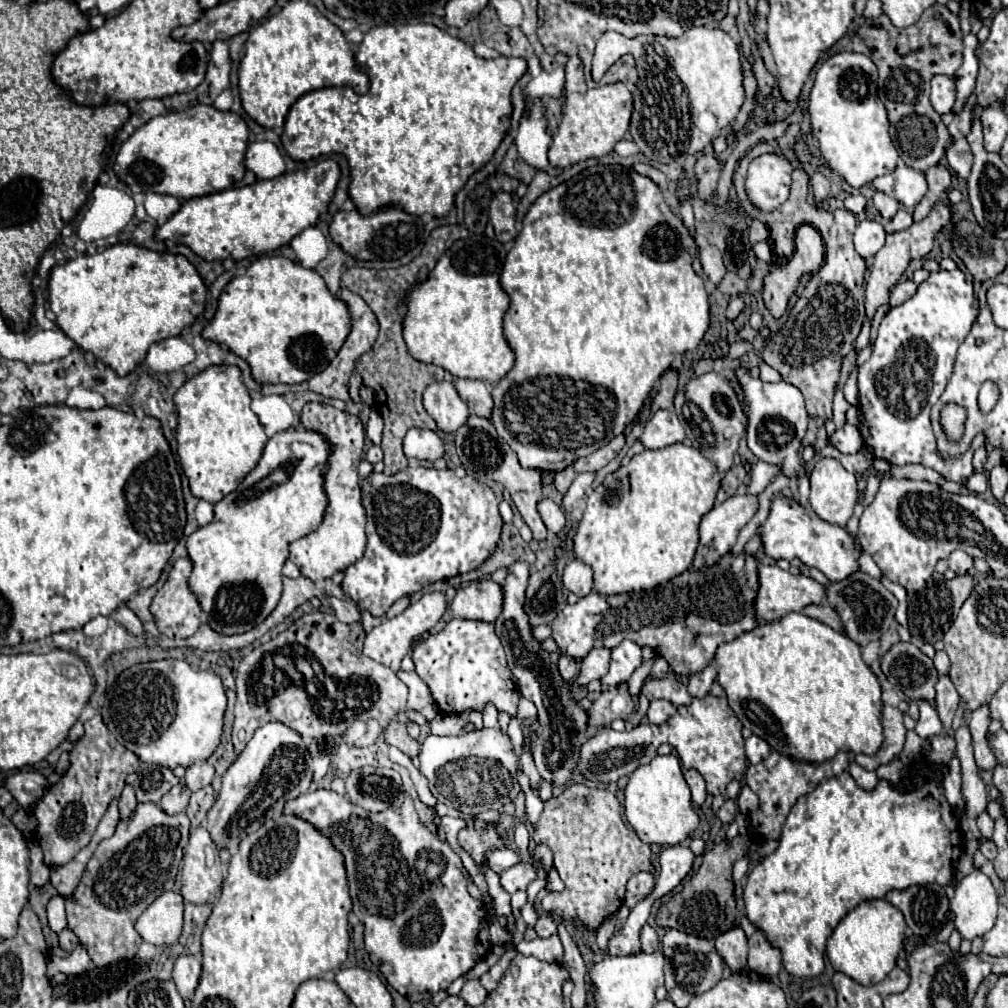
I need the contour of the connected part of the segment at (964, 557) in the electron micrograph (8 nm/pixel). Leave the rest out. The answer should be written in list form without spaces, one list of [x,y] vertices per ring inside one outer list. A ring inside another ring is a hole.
[[[954,550],[948,558],[948,566],[956,576],[958,574],[968,574],[968,570],[972,568],[972,558],[962,550]]]

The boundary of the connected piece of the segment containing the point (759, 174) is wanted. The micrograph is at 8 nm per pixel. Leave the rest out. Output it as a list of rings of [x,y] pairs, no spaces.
[[[764,154],[756,158],[746,176],[748,198],[762,210],[778,208],[790,192],[792,166],[784,156]]]

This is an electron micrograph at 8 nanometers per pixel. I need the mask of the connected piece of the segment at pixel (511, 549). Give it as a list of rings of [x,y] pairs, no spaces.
[[[504,524],[502,536],[500,536],[500,542],[498,542],[498,548],[496,548],[494,556],[488,558],[478,570],[472,570],[468,574],[451,578],[448,582],[451,586],[474,582],[474,580],[480,580],[486,574],[494,574],[496,568],[502,568],[502,566],[508,568],[508,566],[512,566],[518,560],[524,560],[529,565],[533,565],[536,561],[536,555],[530,550],[530,546],[522,540],[520,530],[516,526]]]

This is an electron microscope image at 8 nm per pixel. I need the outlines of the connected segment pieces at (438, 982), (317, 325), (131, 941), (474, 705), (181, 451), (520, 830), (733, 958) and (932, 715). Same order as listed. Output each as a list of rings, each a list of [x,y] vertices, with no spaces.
[[[316,790],[312,794],[290,800],[284,808],[288,814],[302,816],[326,834],[332,844],[344,854],[348,870],[348,886],[354,902],[354,914],[366,926],[364,944],[370,960],[380,968],[388,984],[408,996],[416,990],[420,994],[436,994],[446,990],[456,978],[472,970],[492,948],[484,904],[468,894],[468,880],[462,874],[462,860],[444,840],[438,840],[418,818],[412,798],[408,796],[400,808],[388,808],[372,814],[332,790]]]
[[[262,256],[246,274],[234,278],[220,296],[214,320],[202,332],[204,338],[226,344],[234,354],[244,358],[258,384],[300,384],[320,374],[334,360],[342,342],[346,342],[346,334],[350,334],[350,310],[346,310],[346,302],[326,288],[324,278],[316,270],[282,256]]]
[[[148,802],[138,804],[130,818],[120,820],[114,836],[98,844],[72,900],[66,900],[68,928],[86,944],[96,966],[108,966],[138,952],[142,936],[134,930],[134,922],[160,894],[174,888],[188,838],[186,814],[170,816]]]
[[[452,618],[438,634],[428,636],[412,652],[412,660],[416,664],[416,674],[430,688],[442,714],[462,714],[468,710],[482,712],[486,704],[494,704],[498,712],[506,712],[510,718],[518,716],[520,694],[506,666],[502,642],[494,634],[494,622]]]
[[[210,366],[202,374],[196,374],[184,382],[184,386],[174,396],[174,404],[178,414],[178,428],[176,428],[178,456],[184,474],[188,476],[190,490],[196,498],[202,498],[212,504],[220,502],[226,494],[236,490],[238,482],[242,482],[242,478],[246,478],[250,470],[254,470],[258,458],[262,458],[262,446],[266,446],[268,442],[264,426],[250,408],[252,398],[242,382],[242,370],[238,366]]]
[[[519,821],[514,832],[515,844],[517,847],[528,847],[529,843],[529,832],[525,823]]]
[[[732,928],[726,934],[720,934],[716,938],[716,950],[732,972],[740,974],[746,970],[748,946],[746,946],[746,936],[744,936],[742,928]]]
[[[918,700],[918,706],[920,706],[920,720],[916,722],[916,734],[920,738],[930,738],[934,734],[940,734],[942,724],[938,720],[936,710],[926,700]]]

